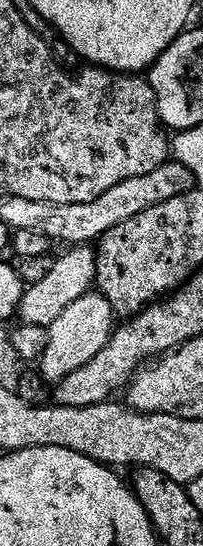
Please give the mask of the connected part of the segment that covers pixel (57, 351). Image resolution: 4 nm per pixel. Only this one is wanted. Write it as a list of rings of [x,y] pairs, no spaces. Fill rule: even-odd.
[[[90,291],[78,298],[78,302],[66,306],[58,322],[54,322],[47,330],[48,345],[39,358],[38,371],[49,385],[55,386],[76,370],[82,370],[90,358],[98,358],[98,354],[102,354],[114,331],[112,307],[99,291]]]

